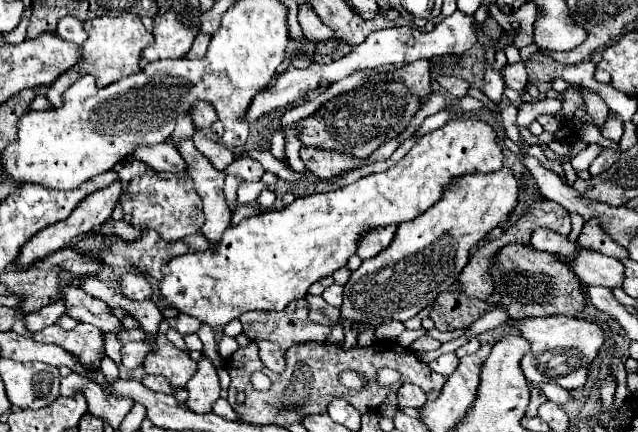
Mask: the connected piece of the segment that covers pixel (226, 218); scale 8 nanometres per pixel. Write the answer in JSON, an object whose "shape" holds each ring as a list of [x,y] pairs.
{"shape":[[[192,141],[176,143],[176,147],[180,147],[180,153],[184,153],[184,159],[190,165],[190,177],[204,201],[206,221],[202,229],[204,229],[204,235],[214,245],[220,241],[222,233],[230,227],[230,217],[232,217],[232,211],[226,203],[224,189],[222,189],[226,181],[226,173],[214,169],[212,163],[202,153],[198,153]]]}

